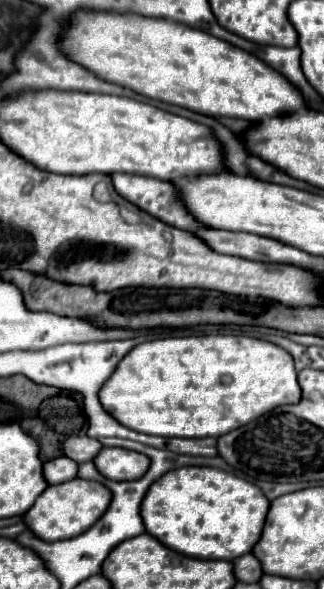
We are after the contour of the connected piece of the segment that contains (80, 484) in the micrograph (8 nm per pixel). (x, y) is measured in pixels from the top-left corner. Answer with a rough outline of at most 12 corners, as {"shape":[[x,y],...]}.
{"shape":[[74,478],[48,486],[24,514],[42,540],[74,538],[112,492]]}

